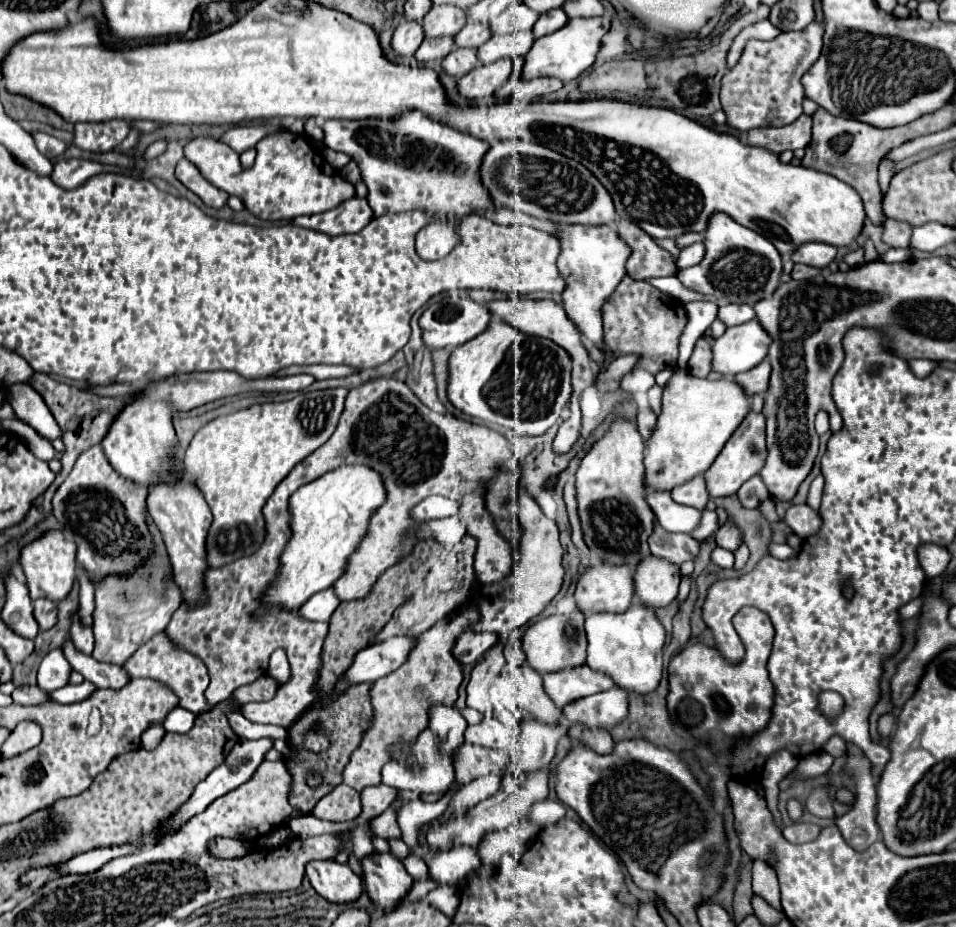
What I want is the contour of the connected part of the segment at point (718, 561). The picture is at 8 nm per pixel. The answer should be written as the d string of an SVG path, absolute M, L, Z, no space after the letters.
M714 548L712 552L712 562L720 568L732 568L734 566L734 554L724 550L724 548Z

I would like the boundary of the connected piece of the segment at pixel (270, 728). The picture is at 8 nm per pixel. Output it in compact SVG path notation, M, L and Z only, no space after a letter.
M230 712L227 714L227 718L234 732L242 739L258 740L271 737L275 740L275 725L250 722L240 712Z

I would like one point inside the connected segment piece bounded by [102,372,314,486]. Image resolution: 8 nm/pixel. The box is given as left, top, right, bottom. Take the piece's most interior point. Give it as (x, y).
(138, 446)

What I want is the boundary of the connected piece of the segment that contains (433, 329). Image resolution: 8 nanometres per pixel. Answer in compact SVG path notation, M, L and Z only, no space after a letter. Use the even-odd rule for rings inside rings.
M450 296L450 312L448 312L448 304L434 302L430 304L422 318L420 318L420 326L422 326L422 338L424 344L432 350L436 348L444 348L444 346L460 346L472 338L476 338L478 334L482 334L490 322L492 314L486 308L486 304L478 304L468 296Z

